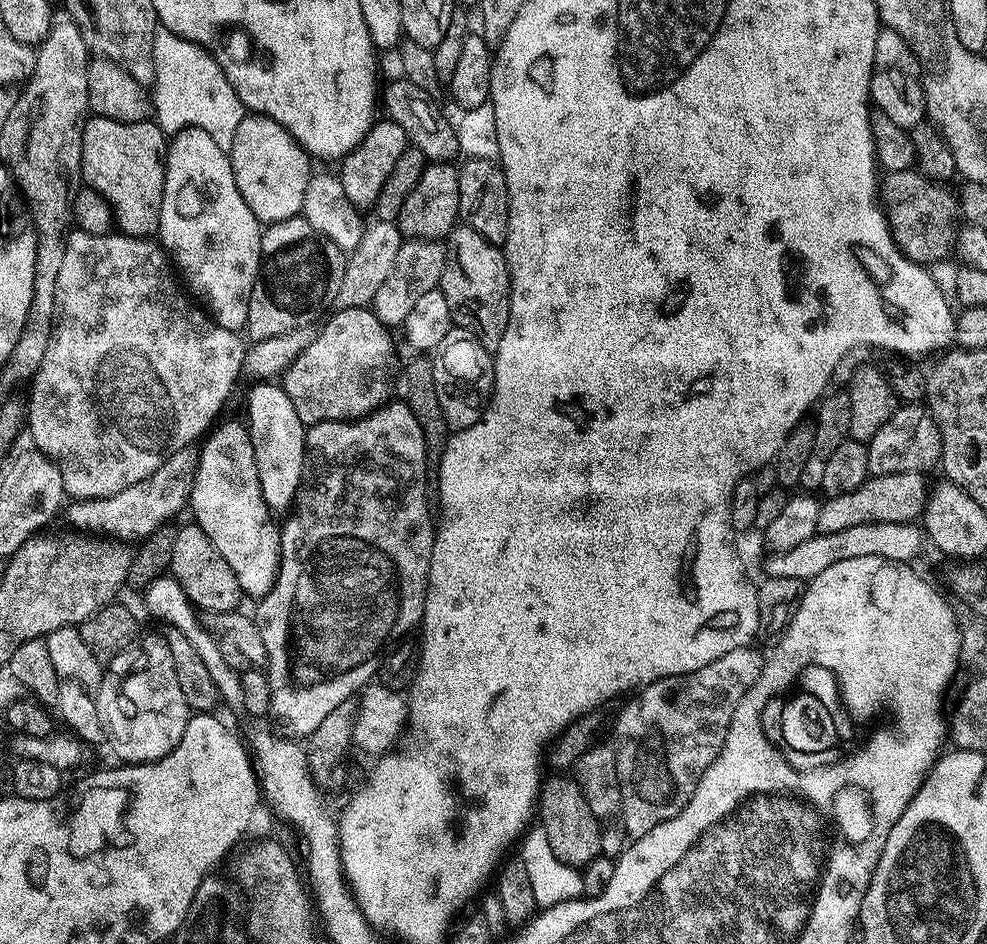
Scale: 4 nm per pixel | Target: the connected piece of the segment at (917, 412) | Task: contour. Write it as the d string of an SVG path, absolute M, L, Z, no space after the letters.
M905 403L897 407L892 418L884 423L867 441L868 471L873 476L894 474L895 472L927 473L927 468L940 464L940 451L943 442L940 440L940 428L927 407Z

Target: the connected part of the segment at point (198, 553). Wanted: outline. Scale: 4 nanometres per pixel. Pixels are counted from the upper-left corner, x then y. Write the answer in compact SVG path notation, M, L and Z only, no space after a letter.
M188 522L185 528L175 529L170 572L186 590L197 609L209 608L212 614L219 614L241 607L242 593L238 578L234 578L234 570L230 570L230 562L218 554L214 542L210 542L210 538L206 538L206 534L194 522Z

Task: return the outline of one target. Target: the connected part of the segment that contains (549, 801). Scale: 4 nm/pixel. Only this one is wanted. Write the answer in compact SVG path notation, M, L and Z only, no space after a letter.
M552 778L543 783L538 801L538 816L540 826L549 839L550 848L557 855L560 862L566 862L572 867L583 868L601 852L600 824L591 813L586 798L582 797L581 788L575 779Z

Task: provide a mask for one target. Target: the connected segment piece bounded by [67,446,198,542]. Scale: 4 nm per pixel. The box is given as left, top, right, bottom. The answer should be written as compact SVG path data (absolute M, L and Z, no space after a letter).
M195 447L175 449L167 458L142 482L134 482L134 486L126 486L126 490L118 490L118 494L107 496L105 500L77 500L69 503L68 518L77 524L77 529L94 530L101 528L101 533L111 534L123 541L147 538L153 532L159 532L171 516L189 507L192 499L192 483L196 477L198 452Z

